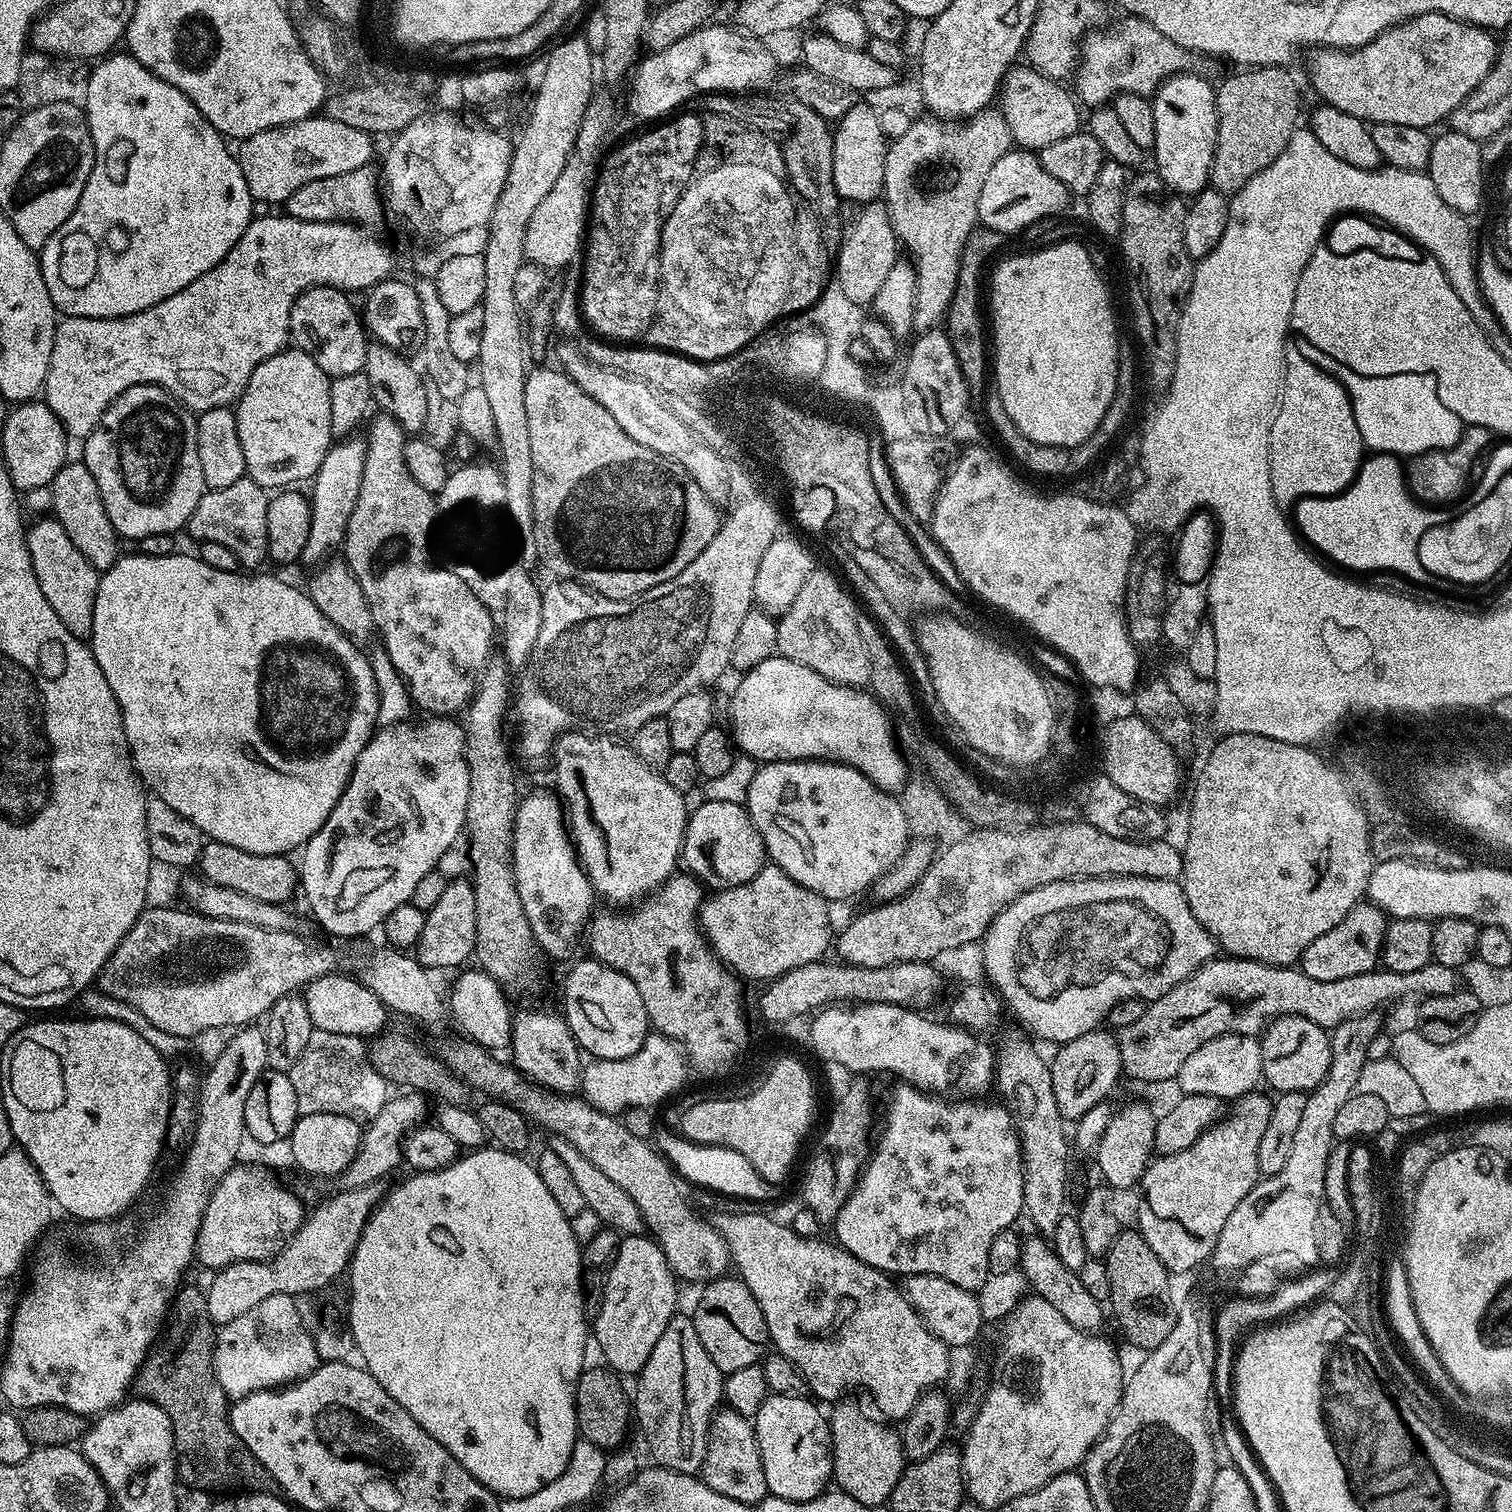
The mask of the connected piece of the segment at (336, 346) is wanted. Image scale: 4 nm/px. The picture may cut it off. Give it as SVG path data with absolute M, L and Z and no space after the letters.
M311 288L296 298L290 314L290 336L329 378L364 371L366 350L370 340L362 323L361 313L349 297L338 288Z

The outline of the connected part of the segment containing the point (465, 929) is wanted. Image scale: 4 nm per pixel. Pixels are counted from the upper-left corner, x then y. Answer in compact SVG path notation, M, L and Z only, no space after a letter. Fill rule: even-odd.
M449 879L440 901L424 913L422 938L418 938L414 955L425 968L456 968L473 959L476 950L476 910L471 879Z

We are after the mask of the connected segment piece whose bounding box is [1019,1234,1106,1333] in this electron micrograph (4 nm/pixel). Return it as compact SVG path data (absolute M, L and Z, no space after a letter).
M1032 1234L1029 1240L1027 1237L1023 1241L1019 1271L1024 1272L1025 1278L1032 1286L1031 1291L1035 1295L1041 1296L1046 1302L1050 1302L1050 1306L1054 1306L1054 1310L1058 1310L1058 1314L1062 1314L1062 1318L1066 1318L1066 1322L1070 1322L1070 1326L1091 1333L1095 1333L1103 1326L1104 1312L1106 1316L1105 1305L1086 1291L1086 1286L1082 1286L1077 1273L1070 1271L1066 1266L1062 1266L1058 1254L1045 1237Z

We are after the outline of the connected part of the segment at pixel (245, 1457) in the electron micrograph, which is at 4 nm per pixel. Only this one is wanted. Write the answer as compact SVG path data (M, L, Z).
M181 1287L172 1301L166 1339L159 1345L160 1352L159 1348L149 1352L138 1370L135 1387L140 1387L139 1395L143 1399L166 1410L172 1423L172 1433L176 1435L179 1459L192 1464L196 1471L195 1483L199 1487L205 1490L232 1488L228 1490L275 1493L276 1480L270 1470L254 1458L252 1451L232 1429L230 1401L214 1370L217 1331L217 1325L213 1324L206 1310L205 1289Z

